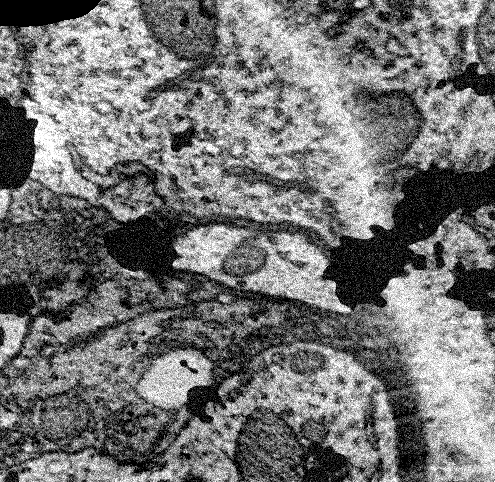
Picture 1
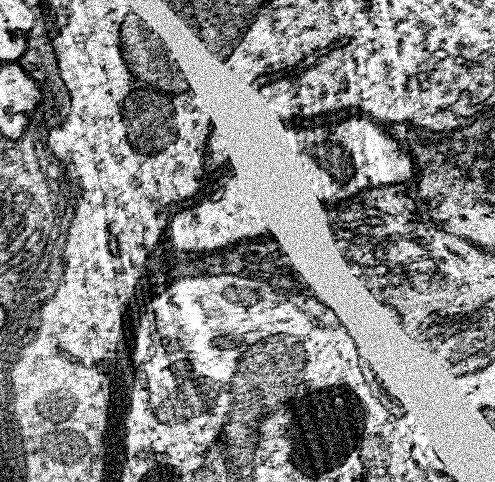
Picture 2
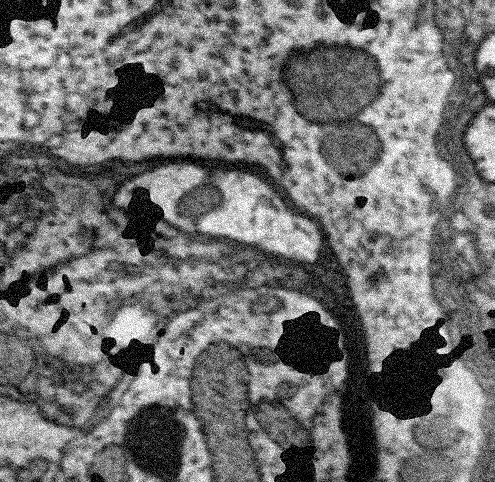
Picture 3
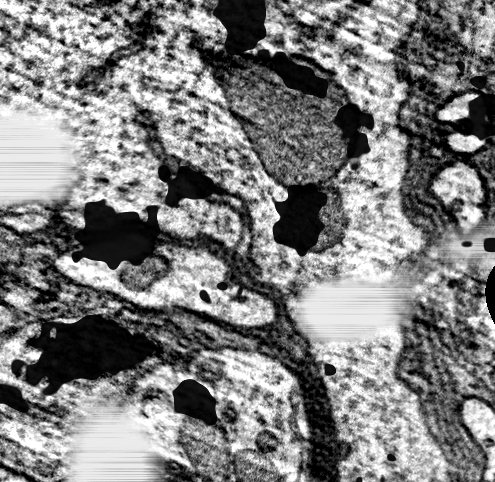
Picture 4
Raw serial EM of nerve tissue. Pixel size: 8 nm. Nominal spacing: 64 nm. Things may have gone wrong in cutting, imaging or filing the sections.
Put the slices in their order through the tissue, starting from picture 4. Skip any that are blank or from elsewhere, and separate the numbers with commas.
4, 2, 3, 1

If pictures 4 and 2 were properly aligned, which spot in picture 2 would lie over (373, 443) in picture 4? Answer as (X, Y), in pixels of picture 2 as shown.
(87, 357)

